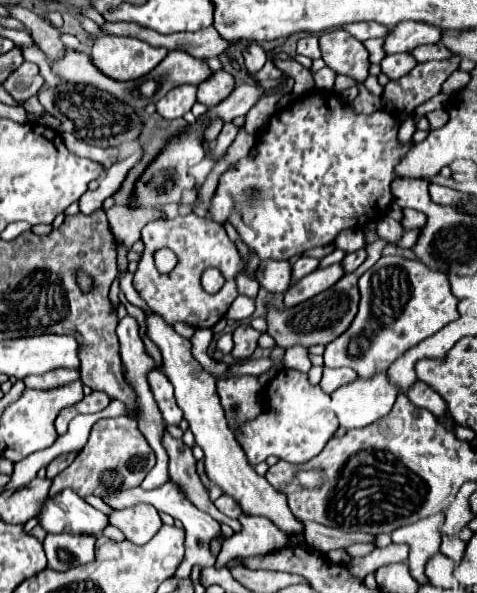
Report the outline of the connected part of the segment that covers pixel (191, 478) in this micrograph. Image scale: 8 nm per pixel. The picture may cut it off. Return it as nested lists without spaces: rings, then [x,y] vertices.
[[[164,430],[162,446],[164,446],[164,450],[170,458],[170,478],[174,482],[180,482],[180,486],[184,486],[184,492],[188,494],[188,498],[192,502],[196,502],[196,506],[200,506],[200,510],[212,514],[212,518],[216,518],[220,524],[228,524],[236,532],[240,532],[240,522],[224,516],[214,506],[214,502],[208,498],[208,492],[206,492],[206,488],[202,486],[202,482],[196,474],[196,458],[192,456],[192,448],[186,446],[182,440],[172,438],[168,434],[168,430]]]

